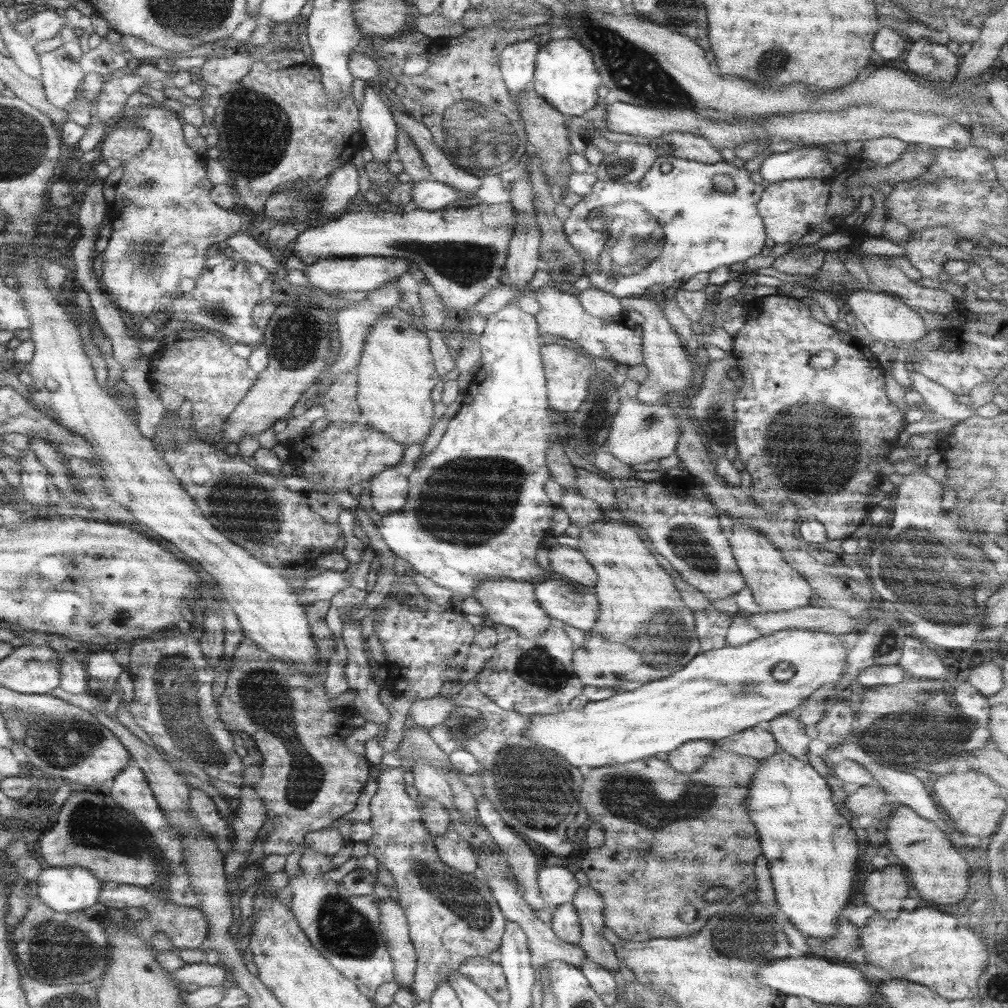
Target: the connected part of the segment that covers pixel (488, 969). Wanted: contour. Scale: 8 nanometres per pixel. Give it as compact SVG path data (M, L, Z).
M486 957L468 958L457 969L462 976L467 976L478 988L488 993L497 1003L509 1002L507 982L503 969Z

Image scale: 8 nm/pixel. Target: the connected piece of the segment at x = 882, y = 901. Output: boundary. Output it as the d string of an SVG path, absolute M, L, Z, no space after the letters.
M888 866L872 872L864 880L865 904L870 904L876 913L894 920L902 912L902 900L908 898L906 874L898 866Z

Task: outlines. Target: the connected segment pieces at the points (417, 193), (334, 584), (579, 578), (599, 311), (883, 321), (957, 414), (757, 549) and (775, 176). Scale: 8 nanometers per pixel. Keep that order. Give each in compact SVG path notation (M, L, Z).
M429 178L422 182L413 182L412 204L422 210L440 211L444 206L456 202L461 195L454 187Z
M321 570L318 575L306 578L304 590L298 594L300 602L330 600L334 594L349 587L346 571Z
M556 544L550 548L548 558L550 558L548 570L562 574L566 580L578 582L582 586L582 590L596 584L596 572L590 562L582 556L582 552Z
M590 287L577 293L581 307L596 318L612 319L622 318L620 299L603 290Z
M855 289L846 300L849 319L860 327L866 328L874 341L882 343L916 344L928 334L918 311L910 308L902 299L870 289Z
M912 370L909 379L909 388L918 392L929 410L935 412L939 418L963 421L974 414L968 405L957 401L958 396L944 386L926 378L923 374Z
M734 524L732 536L730 536L732 554L736 558L738 570L742 572L746 584L750 587L756 604L760 606L763 613L778 612L786 609L806 606L812 600L811 586L802 578L788 562L782 560L782 554L754 528L744 524Z
M825 146L796 147L787 152L772 153L759 168L763 180L770 184L792 179L822 179L836 169L824 155Z

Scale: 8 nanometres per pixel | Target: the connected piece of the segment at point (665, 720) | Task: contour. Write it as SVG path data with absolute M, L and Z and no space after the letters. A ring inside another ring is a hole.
M784 629L772 636L759 636L742 646L726 646L698 654L692 666L688 662L676 676L648 682L600 702L589 702L582 710L567 708L556 714L532 716L525 737L560 754L576 768L665 757L685 742L715 741L788 714L818 688L838 680L846 668L844 662L845 644L836 636ZM780 662L796 668L792 679L778 682L772 677L772 668Z

